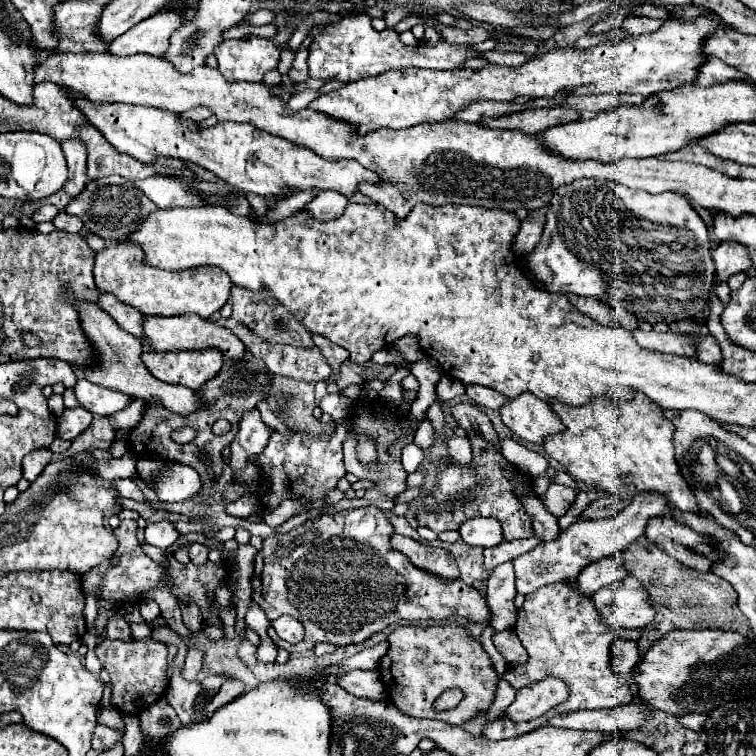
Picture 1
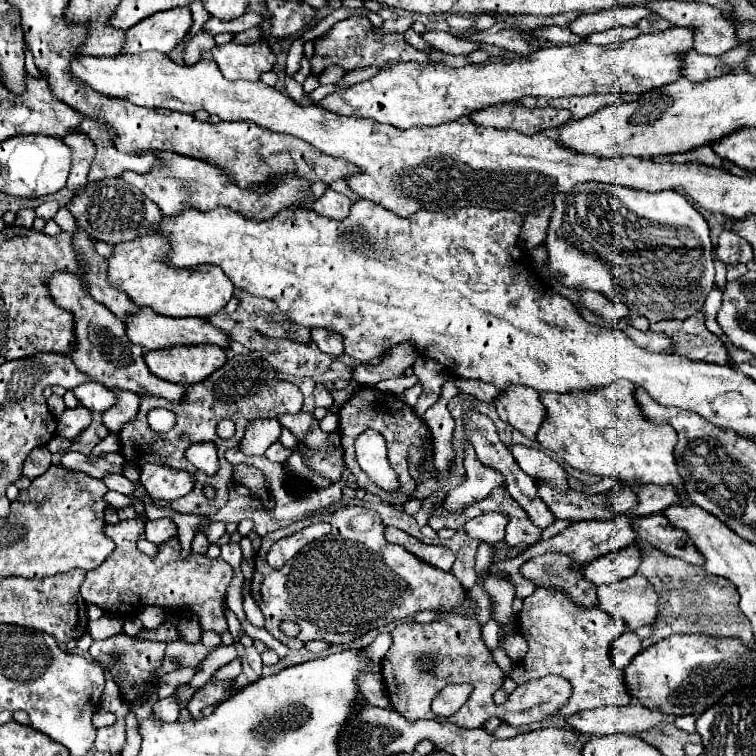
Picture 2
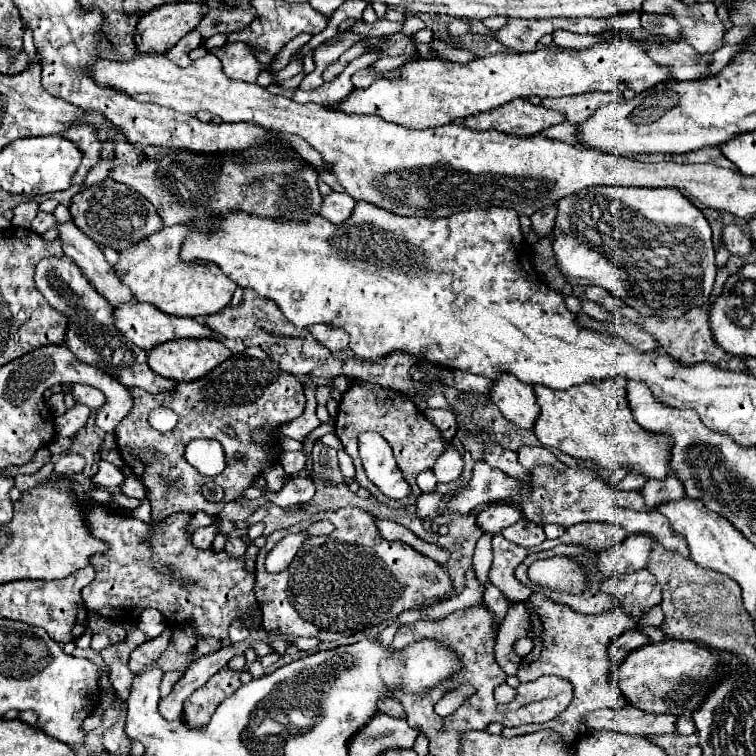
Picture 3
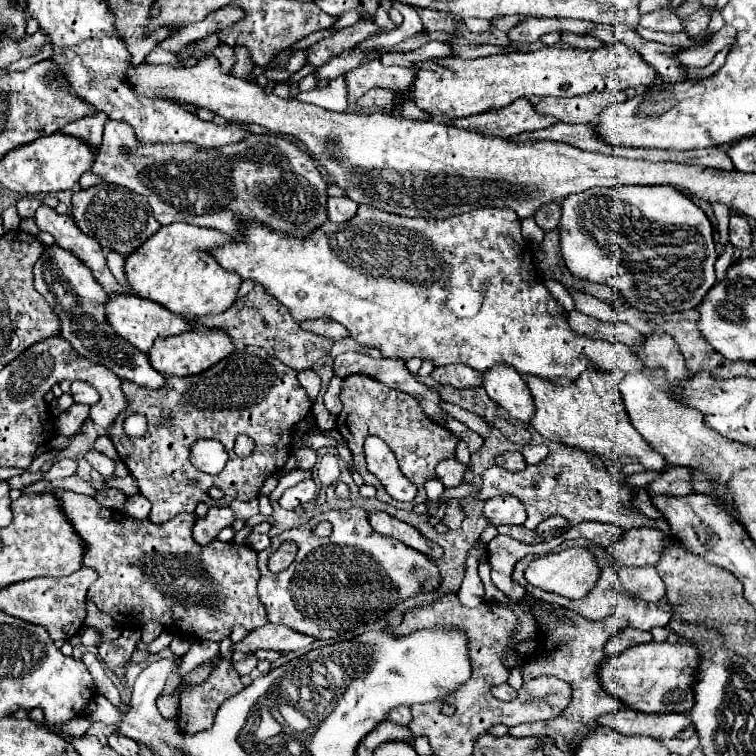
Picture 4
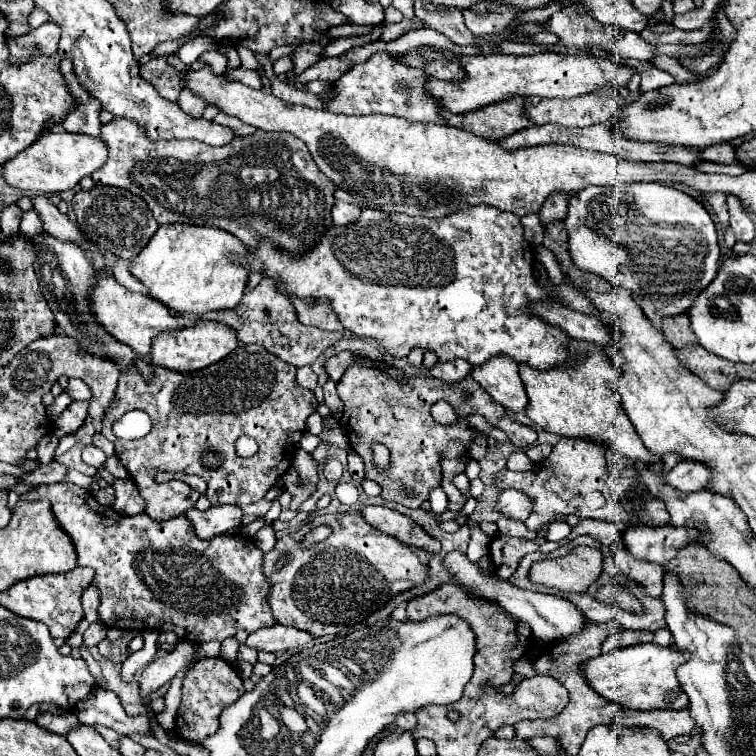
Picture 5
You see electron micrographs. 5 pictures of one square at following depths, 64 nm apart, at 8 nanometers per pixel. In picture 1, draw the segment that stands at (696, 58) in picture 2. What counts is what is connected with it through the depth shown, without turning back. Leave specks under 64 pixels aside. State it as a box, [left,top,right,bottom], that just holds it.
[696,58,748,86]

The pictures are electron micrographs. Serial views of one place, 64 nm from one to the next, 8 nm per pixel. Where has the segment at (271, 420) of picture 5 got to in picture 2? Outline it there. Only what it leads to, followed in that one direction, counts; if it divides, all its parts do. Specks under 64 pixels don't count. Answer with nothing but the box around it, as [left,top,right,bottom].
[118,352,304,516]

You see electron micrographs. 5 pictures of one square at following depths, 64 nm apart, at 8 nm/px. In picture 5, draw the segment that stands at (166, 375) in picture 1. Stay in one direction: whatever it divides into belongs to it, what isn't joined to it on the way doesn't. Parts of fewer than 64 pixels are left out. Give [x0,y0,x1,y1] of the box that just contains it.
[152,320,238,372]

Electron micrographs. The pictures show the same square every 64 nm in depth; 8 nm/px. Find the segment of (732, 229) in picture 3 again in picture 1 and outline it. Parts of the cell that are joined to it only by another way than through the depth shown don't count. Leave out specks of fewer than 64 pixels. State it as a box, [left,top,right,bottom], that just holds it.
[712,244,752,280]

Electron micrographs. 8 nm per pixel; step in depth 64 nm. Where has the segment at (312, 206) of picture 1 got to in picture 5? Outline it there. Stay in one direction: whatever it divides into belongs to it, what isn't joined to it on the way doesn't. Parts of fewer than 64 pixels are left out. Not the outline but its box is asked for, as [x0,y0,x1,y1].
[332,200,360,226]

